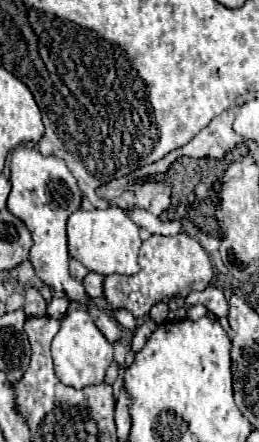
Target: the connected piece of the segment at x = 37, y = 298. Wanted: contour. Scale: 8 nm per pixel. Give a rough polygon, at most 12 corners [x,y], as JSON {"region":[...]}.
{"region":[[37,289],[25,293],[25,315],[45,315],[45,299]]}

